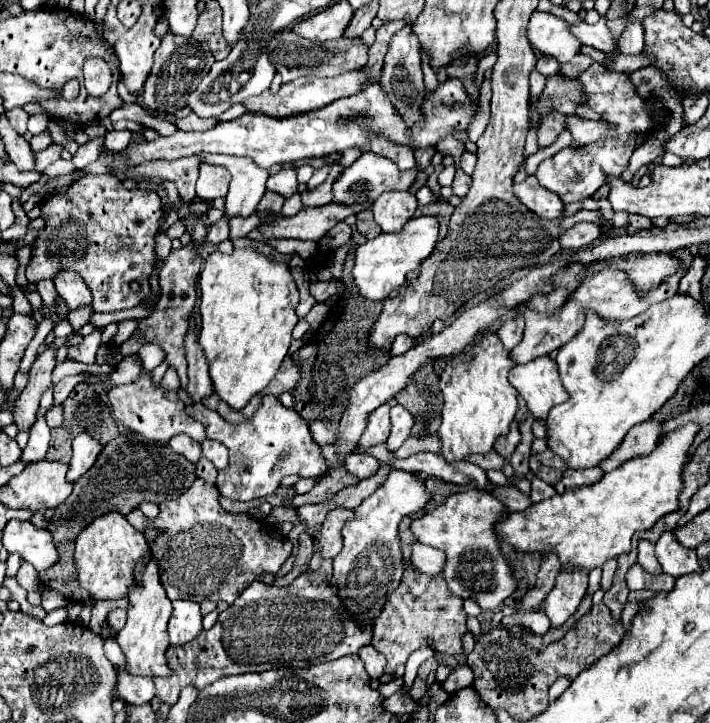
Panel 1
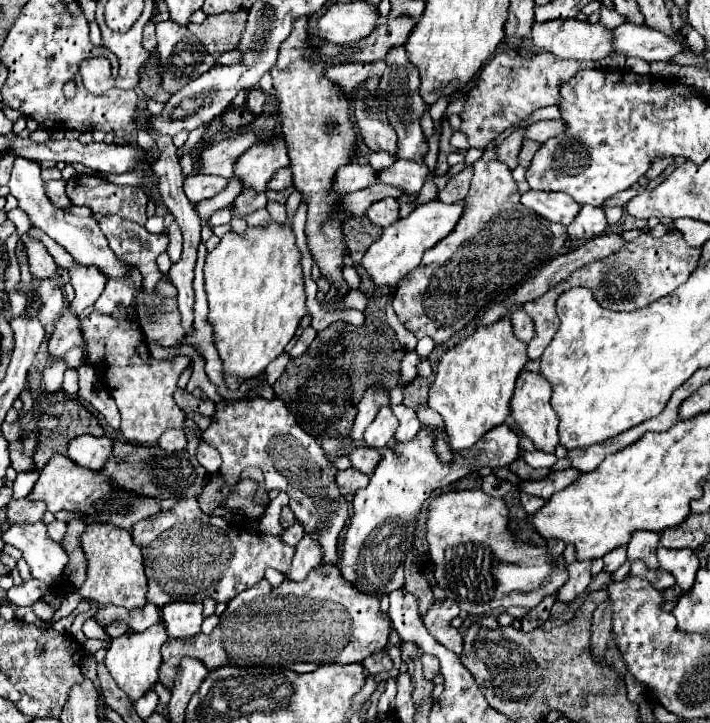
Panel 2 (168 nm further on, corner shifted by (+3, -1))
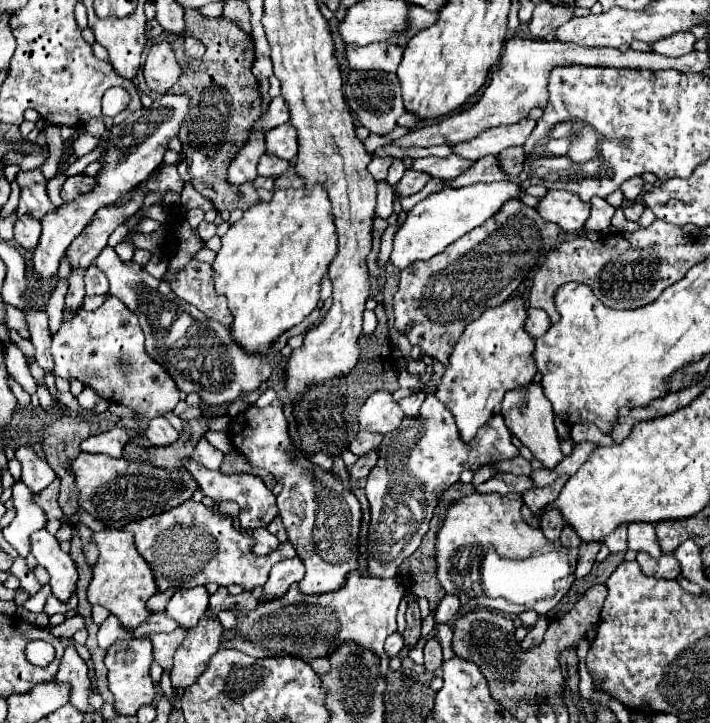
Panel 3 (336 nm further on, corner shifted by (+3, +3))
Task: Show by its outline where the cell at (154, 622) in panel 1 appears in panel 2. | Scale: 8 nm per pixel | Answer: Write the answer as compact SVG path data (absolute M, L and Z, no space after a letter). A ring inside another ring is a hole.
M159 620L157 624L153 624L151 628L147 628L145 632L137 632L137 630L129 630L119 638L113 638L107 656L105 656L105 666L111 672L111 676L115 678L115 682L127 692L127 696L131 700L137 700L141 694L145 694L147 690L153 688L153 684L159 678L159 668L163 664L161 660L161 646L167 642L167 630L165 630L165 622Z

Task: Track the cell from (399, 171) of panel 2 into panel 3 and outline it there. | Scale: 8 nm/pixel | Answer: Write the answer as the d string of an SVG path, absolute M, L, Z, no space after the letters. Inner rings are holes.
M451 154L447 158L435 158L435 156L419 158L419 160L413 162L411 168L419 170L419 172L427 172L433 178L439 178L439 180L451 180L451 178L457 178L459 174L463 174L473 164L475 164L473 160L465 160L457 154Z

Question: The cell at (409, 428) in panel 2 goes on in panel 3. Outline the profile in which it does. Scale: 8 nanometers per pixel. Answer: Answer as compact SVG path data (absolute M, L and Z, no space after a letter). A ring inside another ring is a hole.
M417 392L417 394L409 396L409 398L403 398L403 400L399 400L399 406L403 408L405 416L413 416L413 418L417 418L417 414L419 414L419 408L421 408L421 404L423 404L425 396L427 396L425 392Z

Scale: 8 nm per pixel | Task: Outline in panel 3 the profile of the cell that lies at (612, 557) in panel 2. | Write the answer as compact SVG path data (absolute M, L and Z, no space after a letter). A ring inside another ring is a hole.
M619 526L615 528L605 540L603 544L611 550L611 552L625 552L627 550L627 526Z

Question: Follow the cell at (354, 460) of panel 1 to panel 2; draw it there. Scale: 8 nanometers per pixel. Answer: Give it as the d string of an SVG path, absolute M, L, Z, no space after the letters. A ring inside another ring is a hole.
M377 448L353 450L353 454L349 454L349 460L351 460L351 468L355 468L363 474L371 474L381 460L381 452Z

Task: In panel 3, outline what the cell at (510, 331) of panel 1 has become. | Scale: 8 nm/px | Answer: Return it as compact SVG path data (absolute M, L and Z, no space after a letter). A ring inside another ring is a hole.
M529 308L527 310L529 318L527 318L527 332L533 336L533 338L539 338L541 334L545 334L545 330L551 328L551 320L547 316L545 310L537 310L537 308Z

